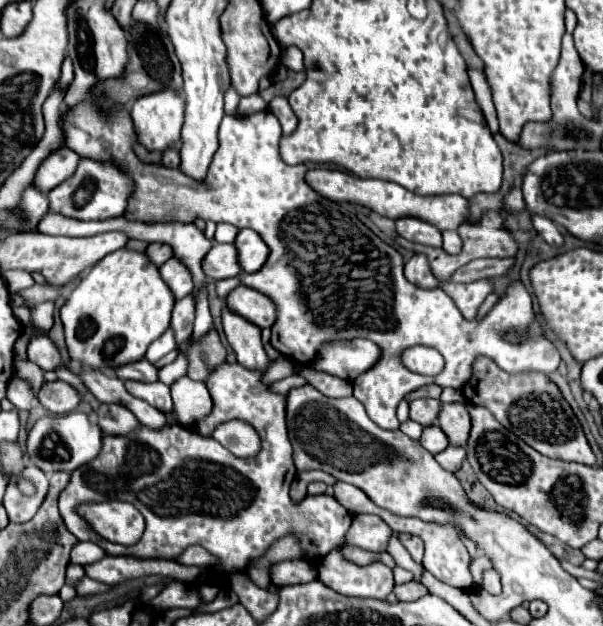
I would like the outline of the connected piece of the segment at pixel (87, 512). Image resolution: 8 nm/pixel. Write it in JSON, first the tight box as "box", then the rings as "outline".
{"box":[78,501,144,545],"outline":[[[104,501],[104,503],[82,503],[78,515],[106,541],[120,545],[134,545],[144,533],[142,513],[126,501]]]}

